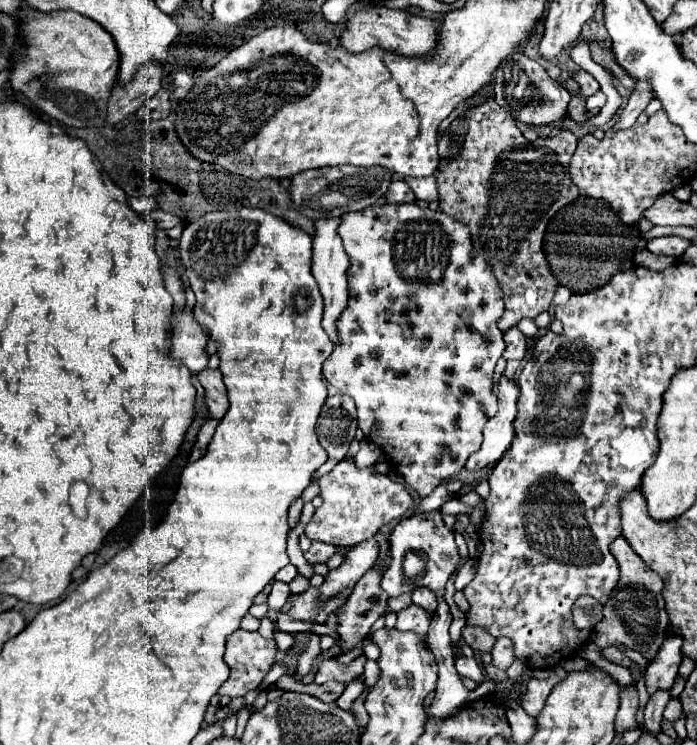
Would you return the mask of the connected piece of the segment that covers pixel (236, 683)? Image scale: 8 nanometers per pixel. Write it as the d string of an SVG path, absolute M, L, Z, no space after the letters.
M244 629L234 631L226 639L226 655L224 655L226 663L230 667L230 677L224 683L224 687L220 687L218 695L228 695L230 699L234 699L234 697L242 697L248 691L256 689L262 683L262 679L266 677L266 673L272 669L276 651L278 651L278 647L276 647L274 639L264 639L260 633L250 633Z

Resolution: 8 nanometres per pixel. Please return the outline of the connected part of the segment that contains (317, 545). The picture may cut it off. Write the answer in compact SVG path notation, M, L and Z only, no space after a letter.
M314 541L312 547L304 553L304 557L308 559L308 563L326 563L332 555L336 553L336 547L334 545L326 545L326 543L320 543L320 541Z

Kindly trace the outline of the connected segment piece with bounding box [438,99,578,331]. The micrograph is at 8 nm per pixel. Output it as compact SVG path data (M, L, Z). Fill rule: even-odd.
M494 99L484 101L466 113L468 133L464 137L460 153L452 161L442 161L438 167L438 189L440 189L440 209L466 223L472 233L476 251L480 251L492 265L496 279L504 291L506 309L498 321L500 331L518 325L524 317L538 317L548 311L552 297L558 289L558 281L552 275L546 255L542 253L542 239L548 221L568 203L578 197L578 187L570 179L568 163L576 151L576 137L570 131L562 131L556 137L546 137L544 141L528 143L516 125L516 119L496 105Z

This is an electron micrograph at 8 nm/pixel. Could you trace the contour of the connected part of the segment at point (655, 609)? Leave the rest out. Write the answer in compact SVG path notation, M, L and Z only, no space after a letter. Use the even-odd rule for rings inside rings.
M618 537L610 545L610 553L618 561L620 567L620 581L612 589L608 603L604 605L604 619L592 629L592 641L604 647L626 647L638 651L648 663L654 661L656 653L660 651L662 643L668 637L668 615L664 609L662 599L662 579L652 569L644 565L644 561L632 551L624 537Z

